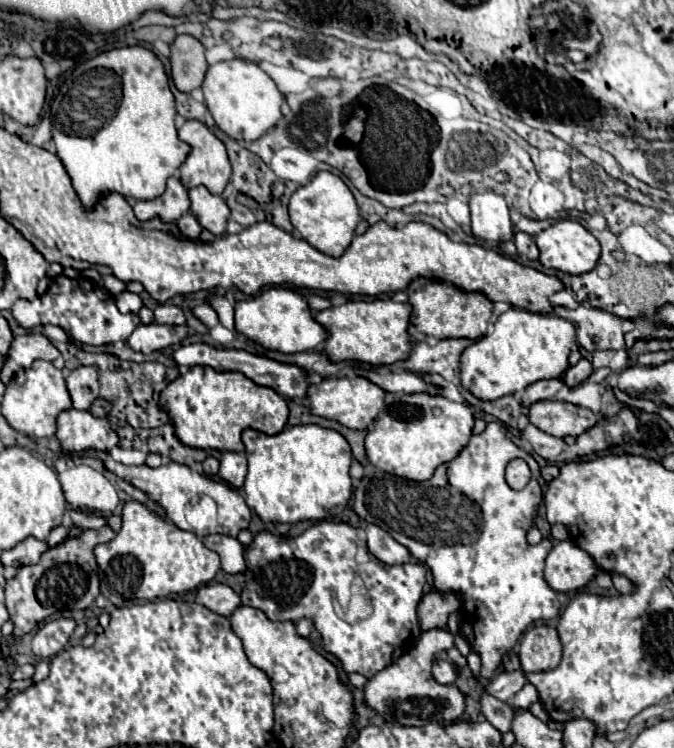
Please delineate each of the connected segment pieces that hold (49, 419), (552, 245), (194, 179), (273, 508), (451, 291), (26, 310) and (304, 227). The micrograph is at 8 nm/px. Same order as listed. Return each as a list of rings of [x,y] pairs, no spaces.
[[[35,360],[31,368],[15,374],[13,380],[5,386],[5,394],[1,400],[1,412],[5,420],[21,434],[35,436],[39,440],[51,438],[55,434],[55,418],[59,412],[71,408],[71,396],[67,392],[61,370],[57,370],[51,362]]]
[[[559,220],[553,226],[549,226],[547,230],[543,230],[541,234],[535,236],[537,248],[541,252],[539,262],[545,268],[553,268],[553,270],[561,270],[565,274],[585,274],[591,272],[597,262],[599,262],[599,254],[601,254],[601,246],[597,242],[597,238],[579,222],[573,220]]]
[[[187,120],[179,130],[179,138],[191,146],[191,152],[189,152],[187,160],[179,168],[181,184],[187,190],[203,184],[211,194],[221,194],[225,190],[229,178],[231,178],[231,162],[227,158],[223,142],[219,142],[219,138],[213,132],[209,132],[205,124],[201,124],[197,120]]]
[[[315,424],[285,428],[275,436],[257,430],[245,430],[241,436],[249,462],[249,474],[243,486],[247,506],[263,522],[303,522],[331,520],[339,516],[351,498],[351,448],[335,432]]]
[[[417,278],[407,286],[407,296],[411,304],[411,318],[409,318],[409,334],[425,334],[425,336],[435,336],[439,340],[447,338],[467,338],[467,340],[477,340],[487,334],[491,312],[493,312],[493,302],[479,292],[463,292],[451,284],[437,282],[437,280],[427,280],[427,278]]]
[[[65,274],[51,280],[47,292],[35,300],[17,300],[11,308],[15,322],[21,328],[37,328],[37,326],[52,324],[60,326],[71,334],[73,340],[89,346],[113,344],[119,340],[127,340],[129,334],[139,326],[137,314],[121,314],[115,306],[111,294],[107,294],[101,286],[93,284],[87,278],[67,278]]]
[[[317,172],[309,184],[293,192],[289,200],[289,218],[303,240],[327,256],[339,258],[353,240],[355,228],[359,224],[359,210],[351,190],[339,176],[331,172]]]

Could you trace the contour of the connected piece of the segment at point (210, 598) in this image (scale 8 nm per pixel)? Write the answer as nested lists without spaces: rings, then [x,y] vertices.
[[[209,584],[199,588],[195,594],[195,602],[209,608],[211,612],[219,616],[229,616],[241,604],[239,594],[235,594],[225,584]]]

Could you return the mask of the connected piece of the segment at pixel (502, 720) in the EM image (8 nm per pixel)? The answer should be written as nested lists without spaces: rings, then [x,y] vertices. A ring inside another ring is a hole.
[[[481,694],[481,712],[485,714],[487,722],[493,724],[499,732],[511,730],[513,720],[513,706],[507,702],[501,702],[489,694]]]

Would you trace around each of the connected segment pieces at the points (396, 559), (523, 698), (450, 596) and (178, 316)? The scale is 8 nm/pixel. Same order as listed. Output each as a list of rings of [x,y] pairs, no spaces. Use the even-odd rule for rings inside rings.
[[[367,524],[365,528],[367,532],[367,546],[369,552],[379,558],[383,564],[405,564],[411,560],[409,550],[399,544],[397,540],[393,540],[385,530],[381,530],[375,524]]]
[[[527,684],[527,686],[523,686],[523,690],[519,690],[517,700],[511,702],[511,704],[519,706],[519,708],[529,708],[529,706],[535,704],[537,700],[539,700],[539,694],[537,694],[535,686],[533,686],[533,684]]]
[[[433,590],[433,592],[425,594],[417,608],[417,618],[419,618],[421,630],[445,628],[449,614],[455,612],[457,608],[459,608],[459,600],[455,598],[453,592]]]
[[[159,304],[155,308],[155,322],[167,324],[167,326],[181,326],[181,324],[185,324],[185,316],[183,316],[181,308],[177,308],[173,304]]]

